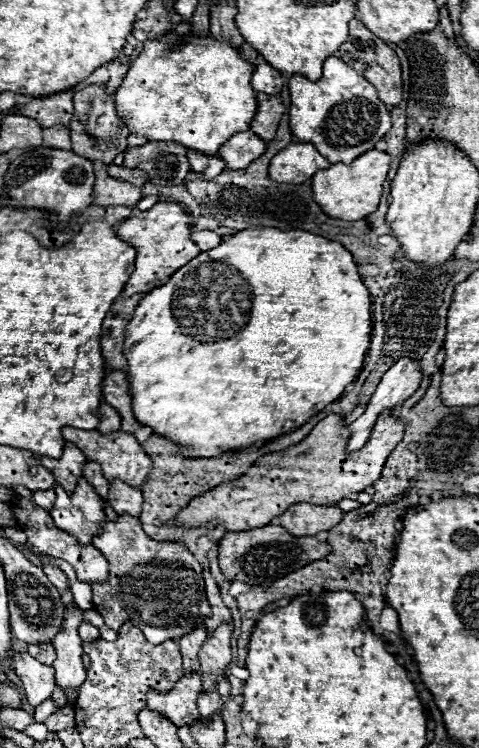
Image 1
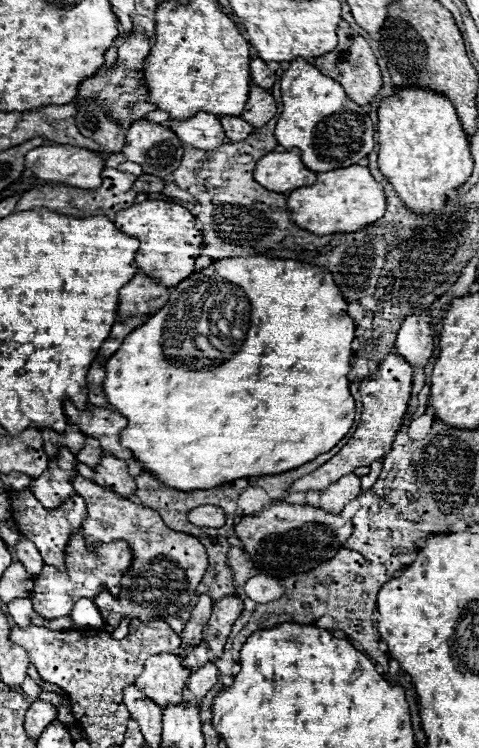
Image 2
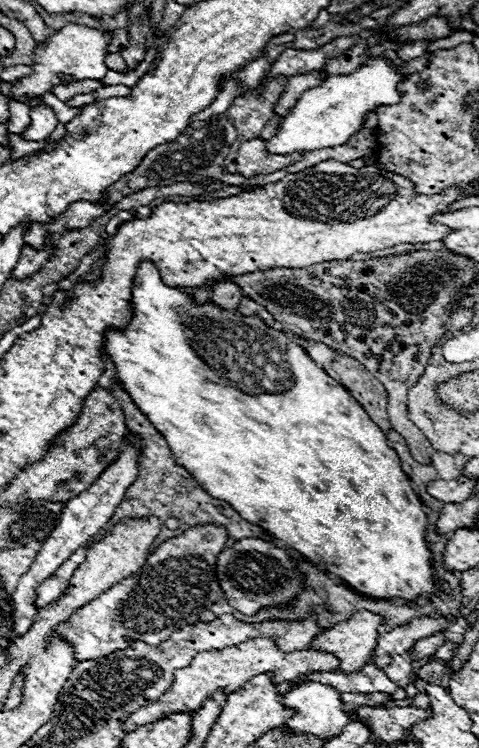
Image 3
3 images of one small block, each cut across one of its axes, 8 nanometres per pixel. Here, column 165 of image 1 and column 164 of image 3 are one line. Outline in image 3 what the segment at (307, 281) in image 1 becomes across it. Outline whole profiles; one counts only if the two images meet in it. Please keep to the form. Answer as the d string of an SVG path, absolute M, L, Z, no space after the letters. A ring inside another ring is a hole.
M142 262L138 266L138 272L134 276L132 308L134 316L130 326L124 332L116 330L106 334L106 352L116 364L122 388L130 394L130 398L146 414L146 418L156 426L156 430L164 434L168 446L176 456L176 462L184 466L194 476L194 480L200 482L204 490L208 490L208 494L226 500L232 508L236 508L236 512L242 514L244 520L266 528L276 540L286 542L286 546L298 550L310 562L322 564L326 572L338 576L362 594L368 594L372 598L402 598L406 602L416 602L424 594L436 596L440 592L452 592L448 582L438 580L434 576L434 568L430 564L432 552L424 538L428 516L422 510L420 498L412 490L410 478L400 468L398 454L388 446L384 432L370 420L366 410L348 394L348 390L342 388L334 378L330 378L322 368L318 368L316 362L292 338L288 338L280 330L266 326L260 318L244 318L238 312L232 314L228 310L220 310L214 304L196 306L188 298L186 290L166 286L152 262Z

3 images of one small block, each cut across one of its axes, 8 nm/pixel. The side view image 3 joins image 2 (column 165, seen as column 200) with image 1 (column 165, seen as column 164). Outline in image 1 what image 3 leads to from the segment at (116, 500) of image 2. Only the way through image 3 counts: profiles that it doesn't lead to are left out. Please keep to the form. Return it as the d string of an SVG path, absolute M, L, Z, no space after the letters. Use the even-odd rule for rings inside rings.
M118 516L116 520L104 520L102 532L92 538L92 546L96 546L110 564L108 580L100 584L90 584L94 592L94 610L100 612L104 622L112 630L120 630L124 622L132 622L136 628L144 632L144 636L152 644L160 644L164 640L178 640L188 634L196 626L200 626L208 614L210 604L204 594L204 578L202 564L190 554L190 550L180 542L156 542L144 530L138 518L134 516Z

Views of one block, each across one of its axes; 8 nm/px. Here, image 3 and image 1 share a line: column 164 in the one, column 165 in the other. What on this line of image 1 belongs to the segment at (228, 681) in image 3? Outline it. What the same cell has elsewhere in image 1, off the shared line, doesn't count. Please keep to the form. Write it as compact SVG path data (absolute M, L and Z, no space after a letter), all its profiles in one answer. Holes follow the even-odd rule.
M194 672L190 676L182 676L174 684L174 688L166 694L150 690L146 694L146 702L148 708L164 714L176 726L184 726L188 722L196 722L196 718L200 716L196 708L196 698L200 690L202 690L202 680L200 674Z

